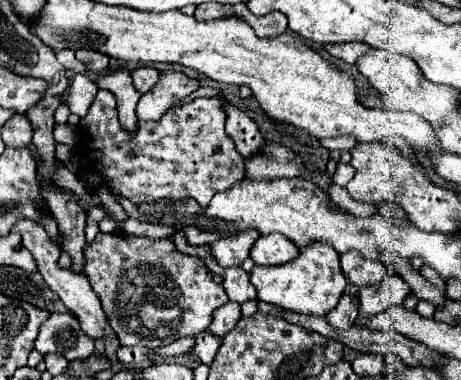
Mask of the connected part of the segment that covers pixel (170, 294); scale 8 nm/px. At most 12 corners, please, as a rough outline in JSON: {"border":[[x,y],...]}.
{"border":[[99,232],[85,276],[123,346],[197,336],[229,298],[169,238]]}

